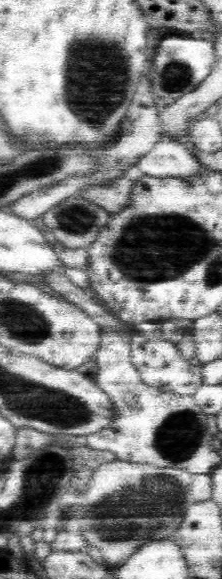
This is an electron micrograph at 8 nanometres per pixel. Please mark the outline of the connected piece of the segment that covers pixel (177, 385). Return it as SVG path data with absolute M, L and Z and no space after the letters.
M141 333L133 335L130 340L132 363L139 371L140 380L146 385L157 387L166 392L175 392L179 395L192 395L203 385L201 365L191 365L178 350L177 338L145 339Z

